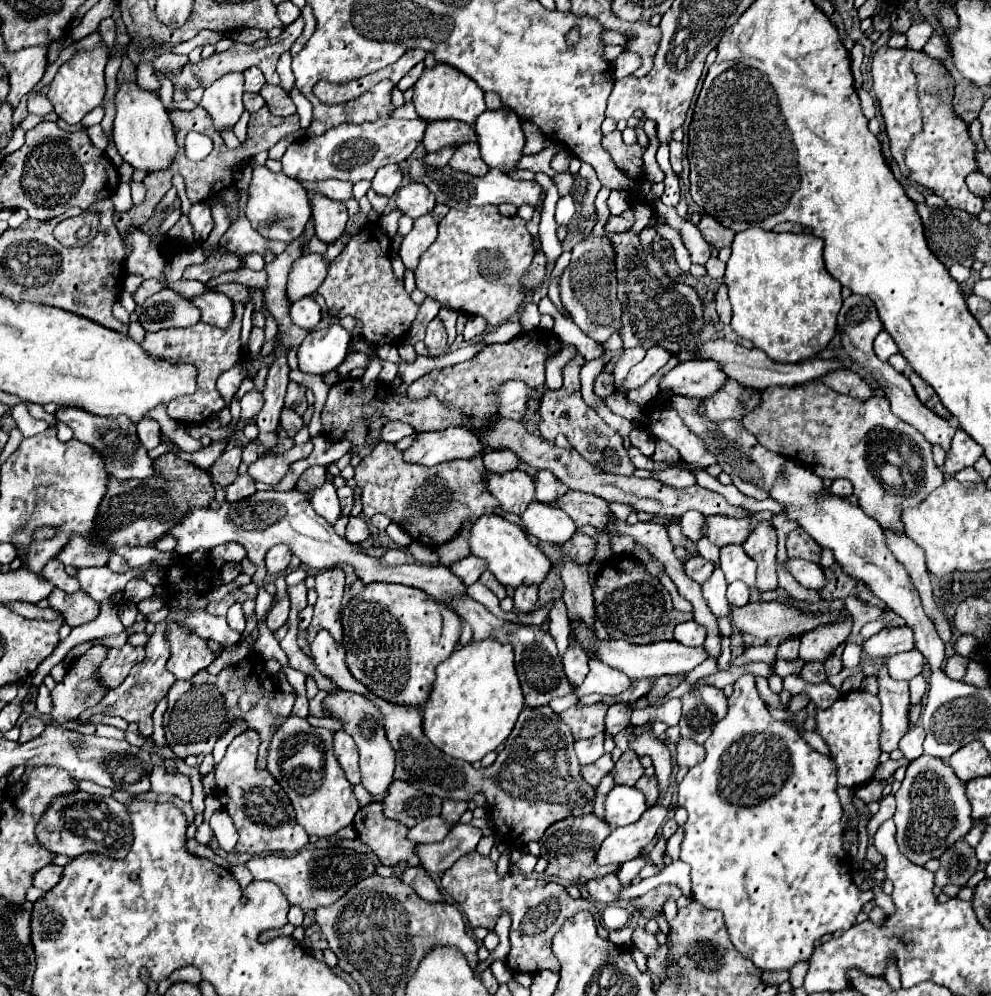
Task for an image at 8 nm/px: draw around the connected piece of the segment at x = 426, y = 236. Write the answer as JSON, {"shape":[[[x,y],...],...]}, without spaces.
{"shape":[[[424,215],[414,221],[412,231],[404,237],[400,247],[400,257],[406,269],[412,269],[412,271],[416,269],[420,255],[432,245],[436,235],[438,235],[438,219],[434,215]]]}

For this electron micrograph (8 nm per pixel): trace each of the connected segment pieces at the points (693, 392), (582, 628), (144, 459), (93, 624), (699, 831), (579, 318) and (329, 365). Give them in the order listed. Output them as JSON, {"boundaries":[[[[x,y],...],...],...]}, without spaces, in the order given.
{"boundaries":[[[[698,359],[678,363],[662,377],[660,389],[670,389],[674,395],[704,399],[706,395],[720,391],[724,383],[728,383],[728,375],[724,375],[724,367],[720,367],[720,363],[712,363],[712,359]]],[[[570,621],[570,637],[572,641],[584,645],[586,649],[592,647],[596,657],[626,673],[632,681],[636,679],[650,679],[650,677],[662,677],[662,675],[676,675],[676,673],[690,673],[694,667],[698,667],[702,661],[706,661],[704,647],[684,647],[676,641],[658,641],[650,645],[632,645],[626,641],[614,641],[614,639],[600,639],[592,627],[588,627],[584,621]]],[[[58,407],[56,409],[56,419],[72,427],[74,439],[92,445],[102,457],[106,471],[116,477],[116,479],[144,479],[154,475],[152,471],[152,459],[146,455],[146,449],[140,445],[136,437],[136,425],[128,417],[118,417],[118,419],[108,419],[108,417],[96,417],[88,415],[82,409],[76,407]]],[[[108,599],[104,603],[100,603],[100,615],[96,619],[92,619],[90,623],[78,625],[72,629],[72,633],[60,641],[58,647],[53,651],[52,655],[44,660],[40,665],[40,669],[32,675],[32,685],[40,687],[42,679],[46,673],[50,673],[50,669],[63,661],[74,645],[90,641],[90,639],[100,639],[100,637],[112,637],[112,635],[120,635],[124,633],[126,627],[122,625],[120,617],[118,617],[118,607]]],[[[742,675],[734,683],[734,693],[728,699],[728,715],[720,723],[716,723],[710,739],[704,743],[704,749],[706,749],[706,759],[700,765],[692,767],[688,771],[688,775],[684,777],[684,781],[678,785],[678,803],[688,811],[688,821],[682,825],[684,839],[680,845],[680,859],[692,867],[694,899],[708,909],[720,909],[724,913],[724,921],[726,921],[728,933],[730,933],[730,939],[732,939],[736,951],[740,951],[740,955],[748,957],[758,969],[790,971],[796,963],[810,959],[816,939],[820,939],[826,933],[850,929],[856,915],[860,913],[862,905],[872,899],[872,893],[870,891],[862,893],[854,885],[852,877],[848,875],[850,859],[846,857],[846,853],[842,849],[842,841],[840,841],[842,839],[842,827],[840,827],[842,805],[836,795],[836,787],[838,787],[836,763],[828,755],[814,751],[790,723],[772,719],[766,703],[758,695],[758,689],[754,685],[754,675]]],[[[602,187],[596,197],[596,211],[598,221],[592,229],[594,237],[578,243],[574,247],[574,255],[570,259],[570,265],[564,269],[560,277],[560,299],[568,313],[572,315],[572,321],[596,343],[604,343],[614,331],[620,329],[620,317],[622,317],[622,305],[616,299],[616,267],[614,267],[614,249],[608,241],[600,239],[606,225],[606,199],[610,195],[610,189]]],[[[340,323],[310,331],[298,349],[298,367],[304,373],[330,373],[344,361],[348,345],[350,333]]]]}

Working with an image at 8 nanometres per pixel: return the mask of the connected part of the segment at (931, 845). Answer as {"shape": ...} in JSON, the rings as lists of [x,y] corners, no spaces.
{"shape":[[[922,755],[908,765],[902,787],[894,793],[896,797],[896,813],[894,823],[898,827],[896,841],[898,849],[904,857],[908,857],[916,865],[924,865],[926,861],[940,857],[952,843],[964,839],[964,835],[972,829],[972,807],[964,793],[964,783],[956,777],[952,767],[938,757]]]}

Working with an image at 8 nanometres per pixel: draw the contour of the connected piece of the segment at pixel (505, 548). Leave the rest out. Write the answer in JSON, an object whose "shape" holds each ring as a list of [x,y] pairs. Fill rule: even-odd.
{"shape":[[[482,515],[474,527],[470,529],[470,551],[476,557],[482,557],[488,561],[488,571],[504,585],[504,587],[520,587],[520,585],[540,585],[548,573],[552,571],[550,559],[528,541],[526,533],[514,525],[508,523],[500,515]]]}

